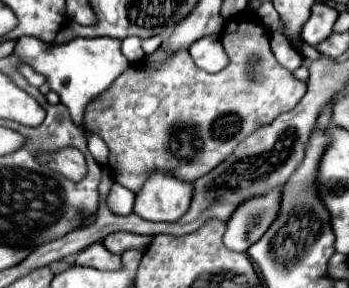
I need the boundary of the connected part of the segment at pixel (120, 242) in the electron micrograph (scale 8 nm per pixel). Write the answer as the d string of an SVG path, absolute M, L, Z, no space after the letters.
M116 231L116 233L110 233L108 237L104 237L104 245L116 255L122 255L130 247L144 251L150 241L152 241L152 237L144 237L144 235L136 235L136 233L128 233L128 231Z

